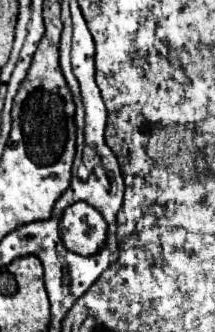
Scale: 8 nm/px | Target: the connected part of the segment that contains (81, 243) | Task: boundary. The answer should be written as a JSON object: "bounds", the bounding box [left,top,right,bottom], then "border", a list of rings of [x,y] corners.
{"bounds":[60,201,108,257],"border":[[[78,201],[64,211],[64,217],[60,221],[60,233],[62,243],[68,251],[82,257],[92,257],[106,247],[108,225],[98,209],[84,201]]]}

